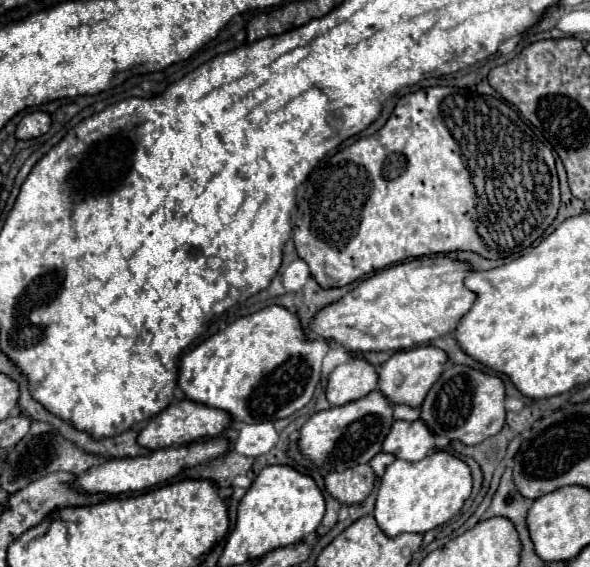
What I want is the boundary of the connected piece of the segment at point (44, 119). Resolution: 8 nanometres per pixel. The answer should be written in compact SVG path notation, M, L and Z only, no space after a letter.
M32 111L18 123L16 139L22 139L22 141L34 139L44 135L48 129L50 129L50 115L44 111Z

